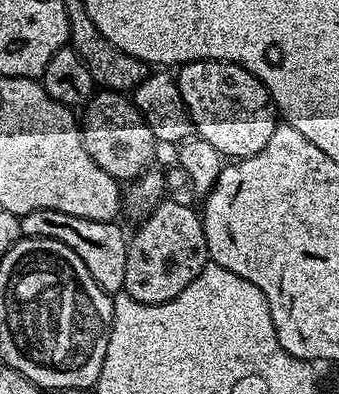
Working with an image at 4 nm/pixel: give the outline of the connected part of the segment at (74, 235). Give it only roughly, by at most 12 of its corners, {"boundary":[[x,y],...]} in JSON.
{"boundary":[[55,209],[20,216],[22,236],[74,251],[110,293],[125,286],[127,235],[116,222]]}

